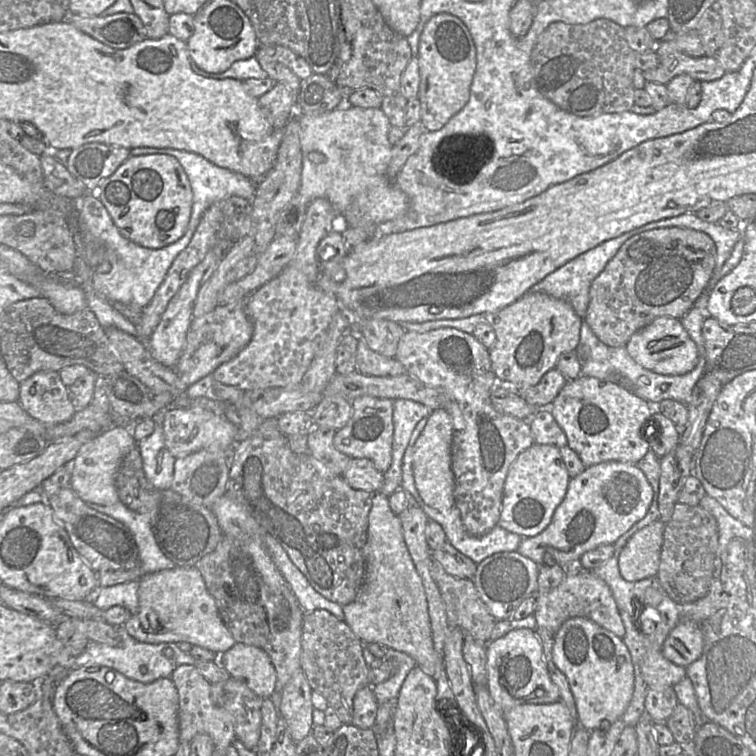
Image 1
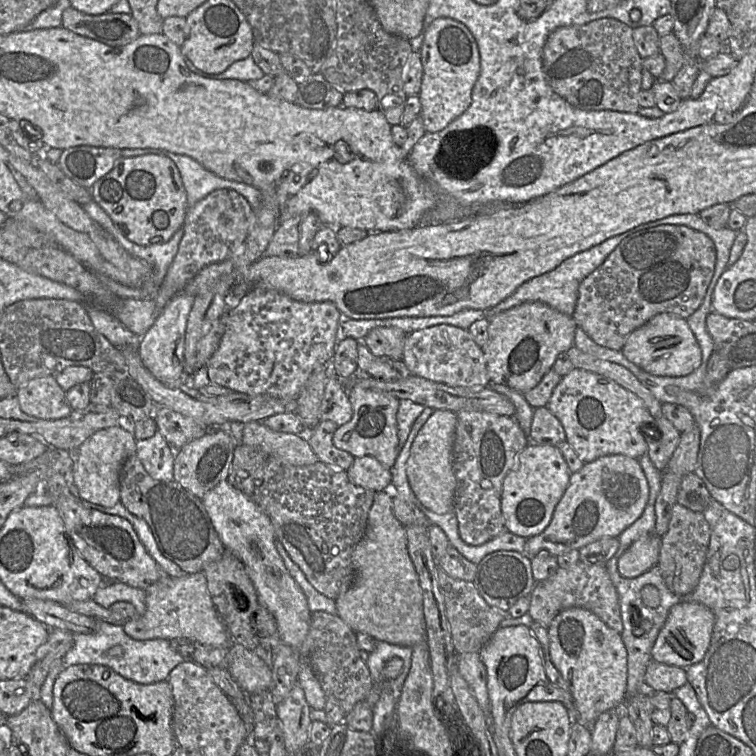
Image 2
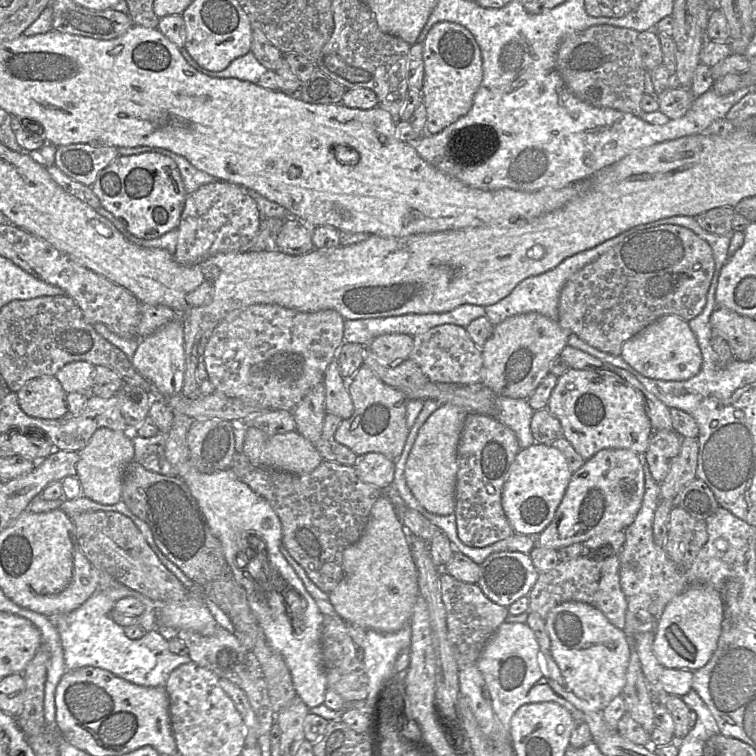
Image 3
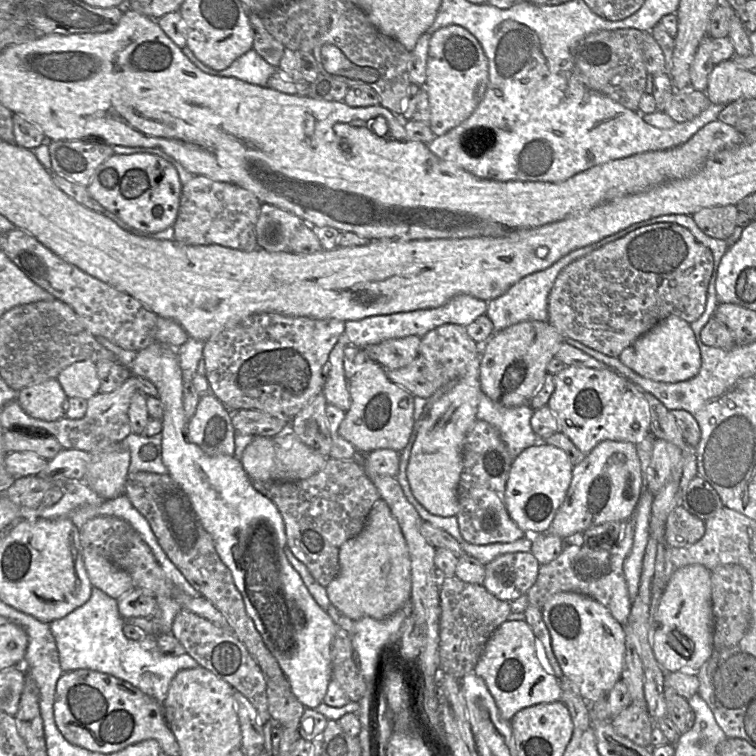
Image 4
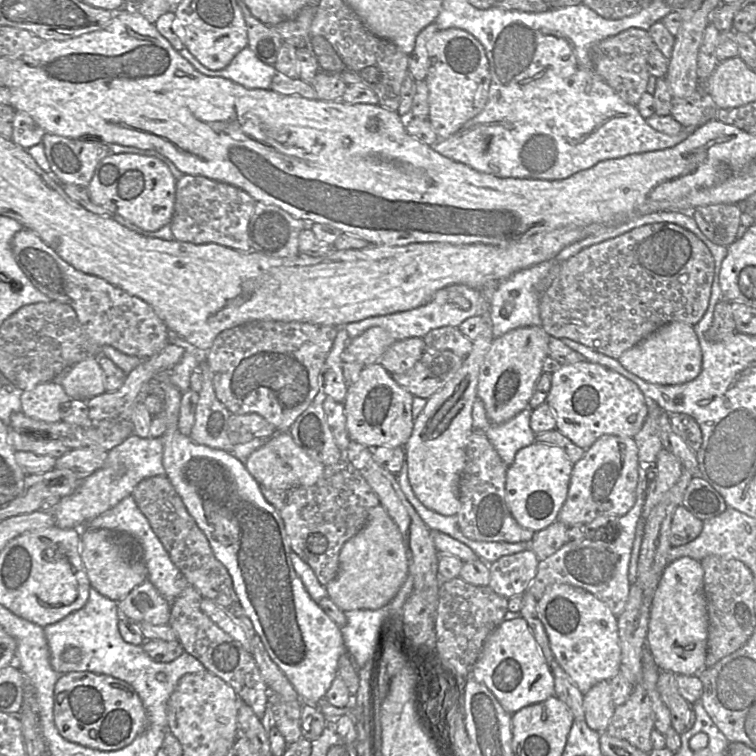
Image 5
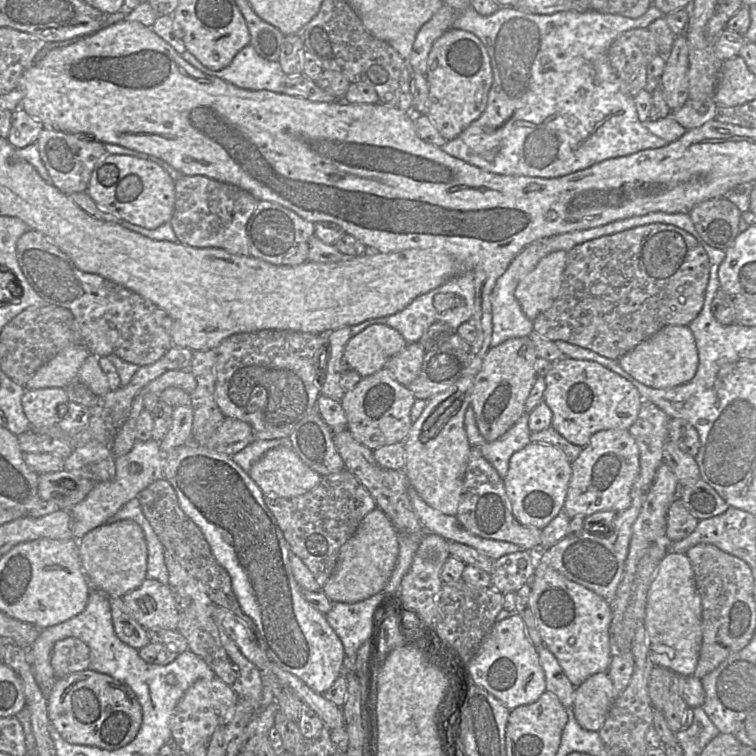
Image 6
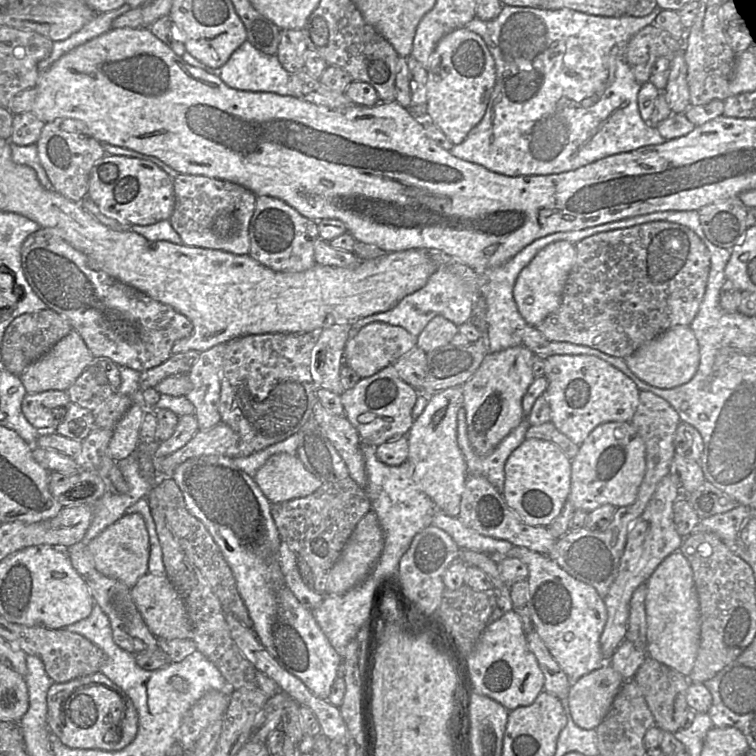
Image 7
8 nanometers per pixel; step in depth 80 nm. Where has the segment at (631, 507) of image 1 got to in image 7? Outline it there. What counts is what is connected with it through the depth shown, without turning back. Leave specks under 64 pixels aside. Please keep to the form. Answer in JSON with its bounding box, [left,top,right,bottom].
[568,422,645,513]

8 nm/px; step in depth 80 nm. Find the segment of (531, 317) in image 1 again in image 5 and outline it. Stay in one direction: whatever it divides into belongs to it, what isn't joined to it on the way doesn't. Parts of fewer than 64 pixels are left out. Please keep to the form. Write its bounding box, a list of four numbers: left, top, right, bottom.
[477,326,549,423]

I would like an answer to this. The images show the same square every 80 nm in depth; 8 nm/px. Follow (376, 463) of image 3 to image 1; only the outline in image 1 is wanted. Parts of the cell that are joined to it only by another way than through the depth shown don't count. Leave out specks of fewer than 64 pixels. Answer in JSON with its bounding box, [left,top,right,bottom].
[342,458,384,493]

